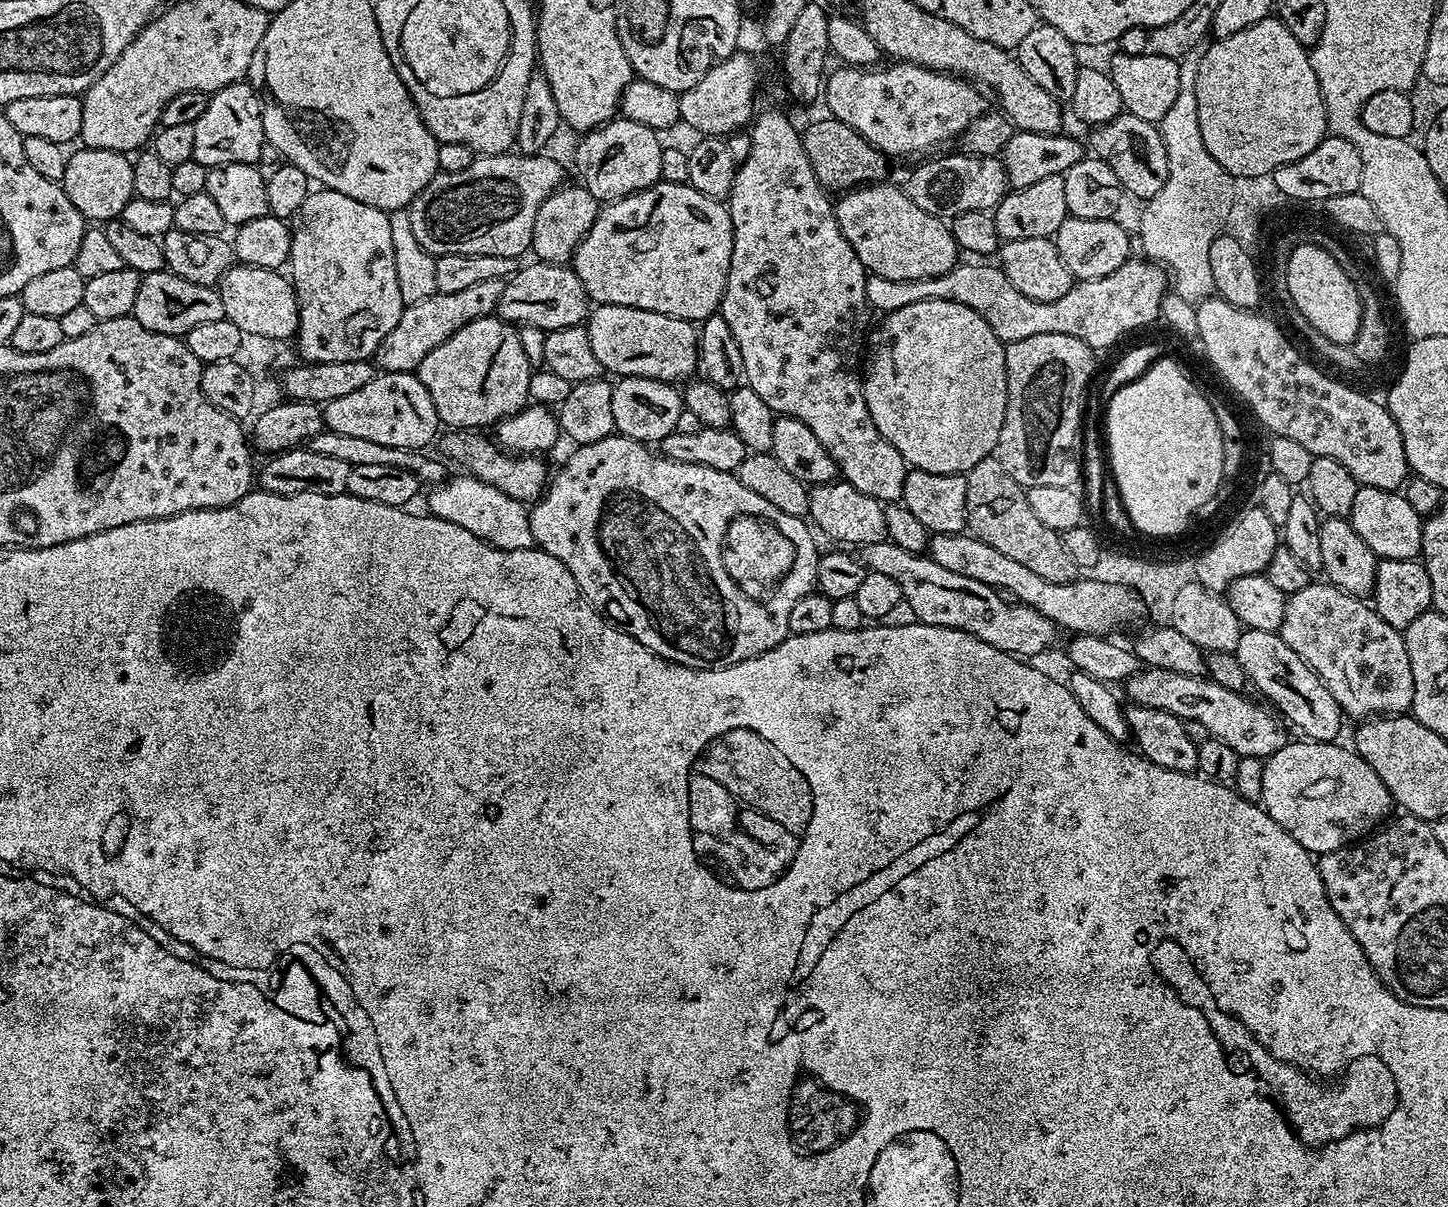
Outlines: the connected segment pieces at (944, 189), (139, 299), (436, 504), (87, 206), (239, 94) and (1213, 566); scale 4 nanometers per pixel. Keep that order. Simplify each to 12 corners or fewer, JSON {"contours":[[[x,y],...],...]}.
{"contours":[[[936,156],[902,183],[931,216],[995,209],[1008,188],[996,156]],[[141,275],[130,315],[181,338],[225,319],[215,287]],[[476,476],[427,489],[427,511],[493,548],[534,541],[525,501]],[[84,146],[64,193],[85,221],[117,219],[134,199],[132,160]],[[257,89],[211,93],[192,159],[256,164],[266,148]],[[1244,508],[1194,560],[1194,579],[1227,593],[1267,573],[1278,525]]]}

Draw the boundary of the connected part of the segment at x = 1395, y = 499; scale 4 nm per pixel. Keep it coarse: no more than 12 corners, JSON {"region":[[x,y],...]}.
{"region":[[1357,487],[1354,530],[1380,560],[1415,560],[1422,518],[1399,491]]}

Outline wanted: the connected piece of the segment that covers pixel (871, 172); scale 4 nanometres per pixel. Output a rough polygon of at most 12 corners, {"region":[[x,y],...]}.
{"region":[[841,120],[803,129],[821,188],[885,179],[889,157]]}

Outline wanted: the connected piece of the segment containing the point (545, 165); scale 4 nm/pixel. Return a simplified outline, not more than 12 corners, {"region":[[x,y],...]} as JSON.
{"region":[[545,154],[477,155],[408,205],[433,256],[520,258],[565,183]]}

